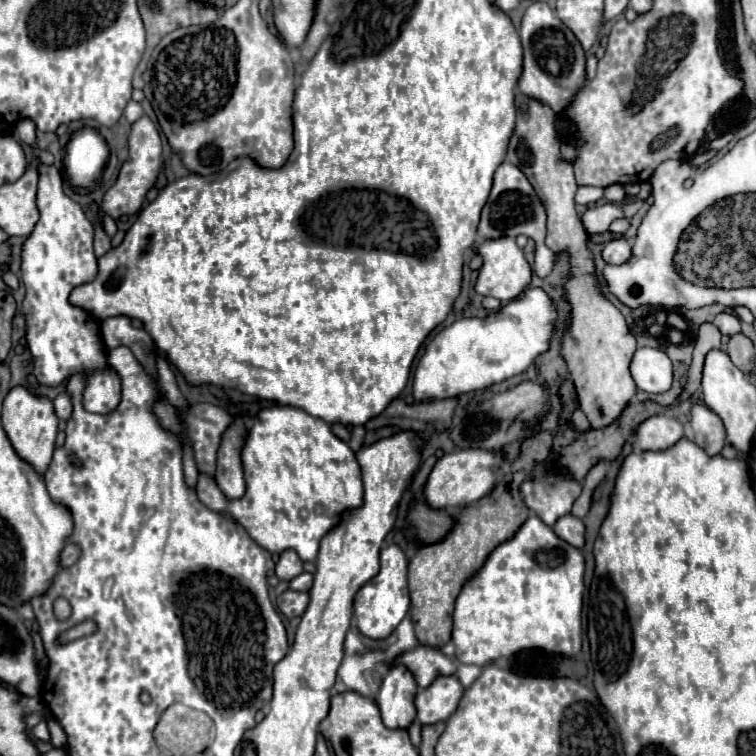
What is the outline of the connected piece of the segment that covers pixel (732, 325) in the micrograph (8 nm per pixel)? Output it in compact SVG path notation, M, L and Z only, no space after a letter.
M721 313L721 315L717 315L713 323L719 327L719 331L721 331L723 335L733 337L733 335L741 333L741 321L739 321L739 317L735 317L735 315L731 315L731 313Z

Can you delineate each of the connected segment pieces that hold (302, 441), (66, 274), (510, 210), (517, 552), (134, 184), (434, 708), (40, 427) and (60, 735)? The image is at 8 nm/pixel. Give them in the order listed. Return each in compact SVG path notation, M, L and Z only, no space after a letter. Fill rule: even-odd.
M289 405L261 409L249 429L241 459L247 483L241 499L227 501L207 473L199 473L195 491L205 507L229 513L269 553L295 549L303 561L315 561L321 537L339 523L343 511L363 503L361 469L355 453L331 433L323 419L311 417L303 409ZM317 505L323 505L325 513L317 515Z
M39 163L37 171L39 171L37 207L39 207L41 219L35 225L35 231L25 241L23 255L21 255L21 273L23 273L23 283L27 287L23 311L27 317L27 343L33 353L33 359L35 359L35 377L43 385L59 385L65 377L69 377L77 371L83 371L83 373L87 373L87 387L85 387L85 395L83 395L85 409L91 413L111 413L111 409L115 409L119 405L121 381L119 381L117 373L107 369L105 347L99 337L99 323L87 311L73 307L67 301L71 289L95 279L97 257L93 253L93 227L87 221L83 209L63 193L63 179L61 179L59 169L55 165Z
M503 161L493 177L493 189L491 195L481 211L481 223L479 223L479 237L481 239L497 239L497 237L517 237L517 235L527 235L537 243L537 251L535 251L535 275L539 279L547 277L555 263L557 263L557 255L545 245L545 209L535 193L535 189L531 187L531 183L527 181L527 177L523 177L523 173L511 165L509 161Z
M529 515L529 519L519 527L519 531L499 543L483 567L465 581L453 611L453 633L455 657L461 663L487 665L499 657L511 657L521 649L545 649L561 655L577 655L581 651L581 597L583 597L583 571L585 561L579 549L567 545L559 539L555 531L539 521L539 517Z
M143 115L139 121L135 121L131 125L131 133L129 133L129 159L123 163L115 185L105 193L103 197L103 211L117 219L121 215L135 215L141 211L143 201L147 191L155 185L157 175L161 169L161 137L159 131L155 129L153 121Z
M439 675L427 689L417 693L417 719L423 725L449 719L455 713L463 691L465 689L455 675Z
M13 387L9 395L3 401L3 411L1 411L3 427L17 451L17 455L25 461L29 461L37 473L45 473L51 455L55 449L55 439L57 439L57 415L53 409L53 401L49 397L41 397L31 393L27 387Z
M47 719L47 725L49 725L49 729L51 729L51 741L53 741L53 745L57 747L57 749L61 749L63 745L65 745L65 733L63 733L63 729L61 729L61 725L57 723L57 719Z

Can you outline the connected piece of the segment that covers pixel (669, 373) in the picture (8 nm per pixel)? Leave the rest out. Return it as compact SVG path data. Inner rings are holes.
M639 347L629 365L637 389L647 393L665 393L673 383L673 365L661 349Z

